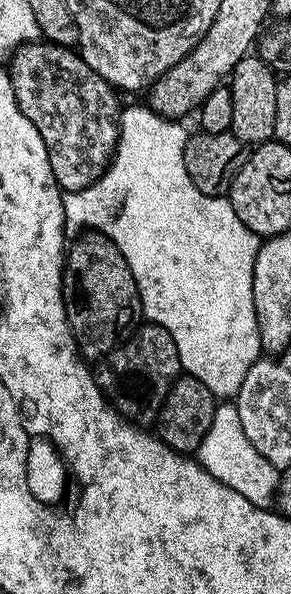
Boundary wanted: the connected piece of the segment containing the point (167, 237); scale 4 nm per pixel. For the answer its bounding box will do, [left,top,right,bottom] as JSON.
[64,103,262,399]

